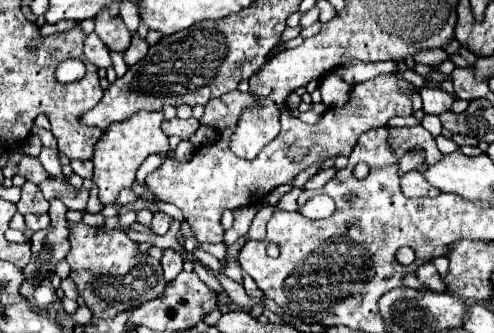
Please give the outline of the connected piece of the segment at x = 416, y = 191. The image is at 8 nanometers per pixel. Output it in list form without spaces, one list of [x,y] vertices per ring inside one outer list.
[[[409,171],[409,173],[405,173],[405,175],[401,177],[401,193],[403,193],[405,197],[415,199],[415,197],[437,197],[441,191],[435,189],[435,187],[431,187],[431,185],[425,181],[423,173],[419,173],[419,171]]]

